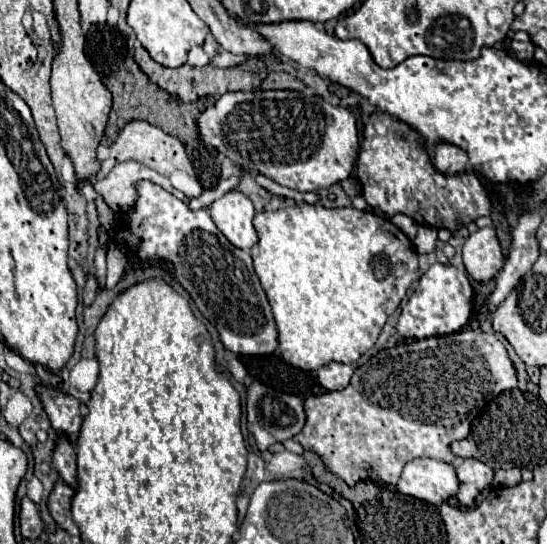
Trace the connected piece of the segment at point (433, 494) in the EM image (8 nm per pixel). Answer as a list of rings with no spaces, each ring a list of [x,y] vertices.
[[[411,459],[401,471],[397,491],[431,505],[441,505],[457,495],[459,485],[453,463],[441,463],[437,459]]]

